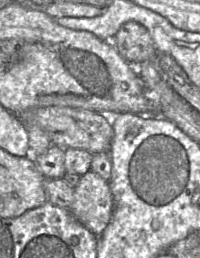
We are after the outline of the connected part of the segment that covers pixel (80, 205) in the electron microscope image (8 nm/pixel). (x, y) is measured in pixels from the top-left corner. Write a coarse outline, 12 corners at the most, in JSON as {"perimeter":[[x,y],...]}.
{"perimeter":[[82,175],[68,209],[100,236],[113,209],[109,181]]}

